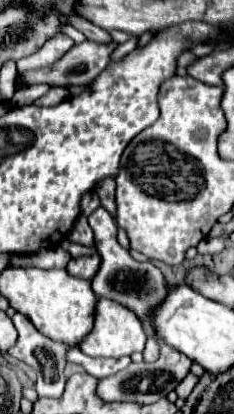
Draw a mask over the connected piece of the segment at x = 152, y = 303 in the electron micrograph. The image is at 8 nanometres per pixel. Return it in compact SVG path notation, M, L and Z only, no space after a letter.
M98 207L88 217L88 223L90 223L90 227L94 231L94 237L96 237L96 249L102 255L102 267L100 267L98 275L92 279L94 293L98 297L108 297L108 299L114 299L114 301L126 305L128 309L132 309L140 317L144 327L150 327L152 325L150 323L150 313L160 303L160 299L164 299L164 295L166 295L168 283L166 283L164 275L150 261L138 263L136 259L132 259L132 255L126 249L122 249L118 245L118 241L116 241L116 223L104 207Z

